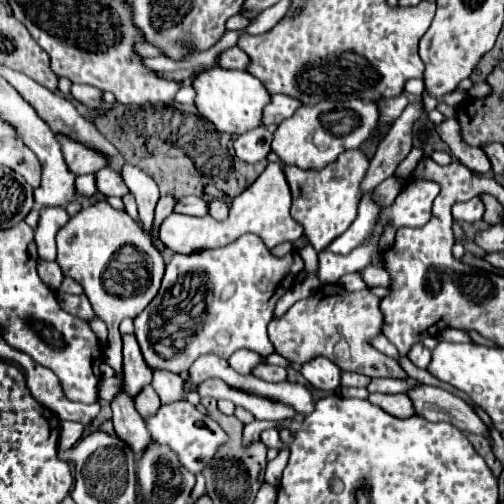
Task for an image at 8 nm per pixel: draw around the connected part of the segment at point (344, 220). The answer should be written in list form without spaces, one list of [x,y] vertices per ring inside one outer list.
[[[358,147],[358,149],[348,149],[344,151],[334,163],[326,165],[324,169],[306,169],[302,171],[300,167],[286,167],[286,179],[290,183],[290,191],[292,191],[292,215],[294,219],[298,219],[298,223],[302,223],[304,227],[304,235],[310,239],[310,243],[314,245],[316,251],[322,251],[330,245],[330,241],[338,235],[342,235],[348,225],[356,219],[358,215],[358,205],[362,199],[362,181],[366,177],[366,171],[370,167],[370,161],[366,157],[366,153]]]

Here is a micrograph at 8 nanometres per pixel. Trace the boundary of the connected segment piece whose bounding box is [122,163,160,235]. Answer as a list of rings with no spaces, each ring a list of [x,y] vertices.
[[[126,163],[122,167],[122,179],[124,179],[126,187],[130,189],[130,193],[136,197],[140,221],[144,225],[144,231],[150,235],[152,219],[154,219],[154,207],[156,207],[156,203],[160,199],[158,185],[142,169],[138,169],[138,167],[130,165],[130,163]]]

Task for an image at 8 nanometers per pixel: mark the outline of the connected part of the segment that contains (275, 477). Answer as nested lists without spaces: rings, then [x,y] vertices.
[[[286,449],[286,451],[280,451],[278,457],[276,457],[274,461],[268,463],[268,467],[266,467],[266,475],[264,475],[265,481],[277,485],[277,483],[280,482],[280,477],[282,477],[282,471],[284,471],[286,463],[288,463],[288,449]]]

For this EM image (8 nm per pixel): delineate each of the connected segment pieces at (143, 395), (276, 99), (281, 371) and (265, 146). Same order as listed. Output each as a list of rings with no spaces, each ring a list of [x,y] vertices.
[[[144,387],[134,397],[134,403],[136,403],[136,411],[144,417],[144,415],[152,415],[152,411],[160,407],[160,397],[158,397],[158,393],[152,387]]]
[[[274,95],[270,105],[266,107],[266,115],[264,115],[264,125],[276,123],[280,125],[284,119],[290,119],[298,109],[302,107],[302,101],[288,97],[288,95]]]
[[[258,365],[252,375],[264,379],[264,381],[272,381],[272,383],[280,383],[288,379],[288,371],[284,367],[274,367],[274,365]]]
[[[256,127],[254,131],[248,131],[246,135],[240,135],[234,141],[236,157],[246,163],[258,163],[270,153],[272,133],[266,131],[266,127]]]

